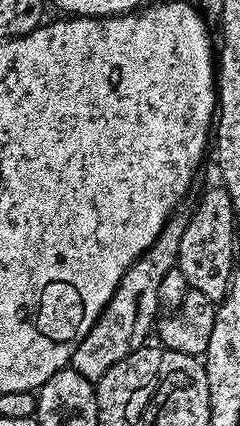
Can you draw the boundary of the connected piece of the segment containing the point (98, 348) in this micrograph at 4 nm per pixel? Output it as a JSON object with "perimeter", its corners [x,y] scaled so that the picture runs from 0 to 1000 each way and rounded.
{"perimeter":[[[746,491],[708,507],[667,556],[588,599],[517,641],[492,676],[467,688],[450,716],[417,735],[417,744],[383,763],[383,772],[333,800],[308,822],[300,869],[333,876],[363,894],[404,894],[483,857],[483,847],[517,847],[629,793],[633,770],[667,739],[667,660],[683,660],[683,641],[742,622],[742,577],[750,556],[767,556],[767,538],[783,505]]]}

